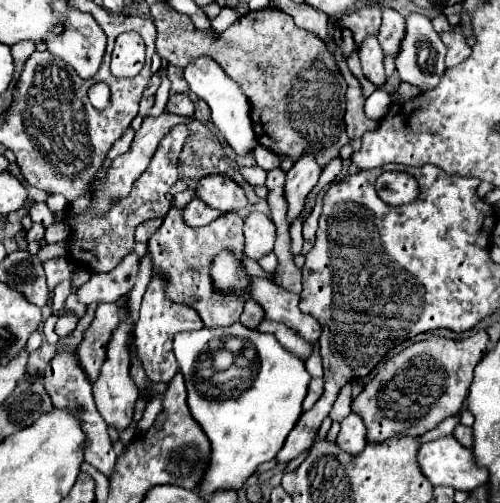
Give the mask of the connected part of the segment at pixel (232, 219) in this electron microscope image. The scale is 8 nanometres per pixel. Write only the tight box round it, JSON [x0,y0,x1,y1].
[148,207,244,327]

